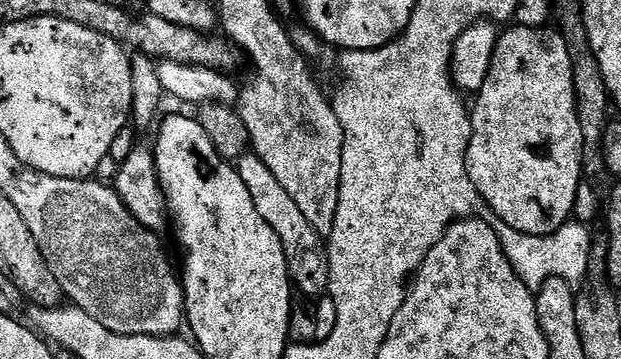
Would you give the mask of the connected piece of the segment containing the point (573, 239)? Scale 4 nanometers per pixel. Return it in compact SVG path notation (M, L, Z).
M571 220L554 234L544 236L516 232L516 228L508 228L508 224L499 221L493 223L493 228L512 268L518 273L520 280L524 280L529 290L541 290L542 285L550 278L563 278L571 284L581 283L585 279L590 264L592 237L590 238L587 227L582 222Z

